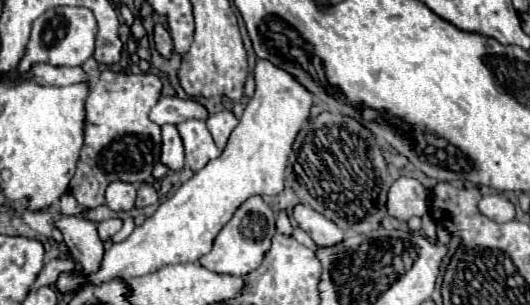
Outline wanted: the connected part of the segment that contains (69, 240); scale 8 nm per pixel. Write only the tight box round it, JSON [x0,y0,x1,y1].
[50,214,104,274]

